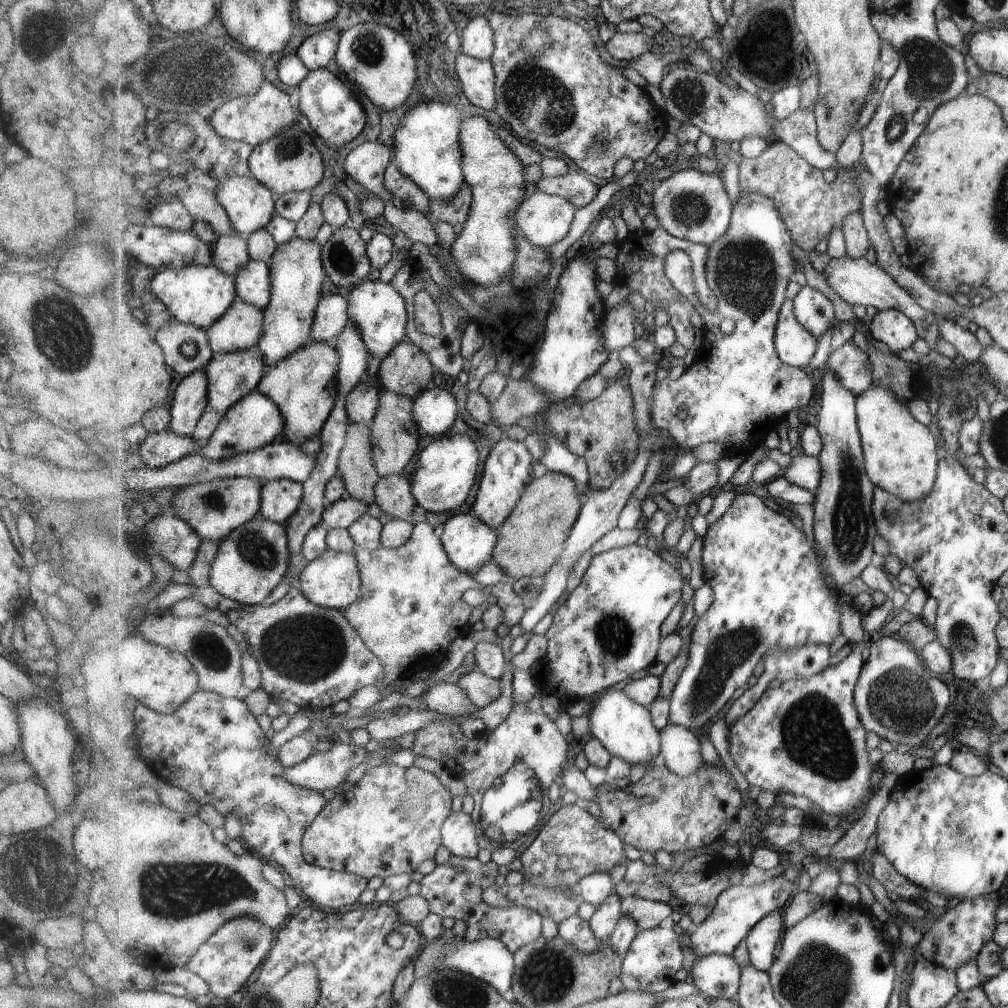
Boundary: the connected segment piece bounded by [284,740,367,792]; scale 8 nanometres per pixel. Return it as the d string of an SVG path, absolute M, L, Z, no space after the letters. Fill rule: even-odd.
M331 740L331 745L328 751L317 750L300 765L286 768L288 781L319 792L339 791L349 772L365 762L367 750L336 740Z

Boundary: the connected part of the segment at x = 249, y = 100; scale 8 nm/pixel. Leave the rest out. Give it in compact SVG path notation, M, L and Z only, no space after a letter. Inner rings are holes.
M264 80L261 88L254 95L243 95L226 102L211 116L215 130L231 140L238 140L256 147L283 132L287 127L304 120L302 110L291 102L290 94Z

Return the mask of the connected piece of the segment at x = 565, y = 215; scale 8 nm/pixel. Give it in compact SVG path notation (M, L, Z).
M537 191L528 196L516 212L517 228L535 246L547 249L569 234L577 209L559 195Z

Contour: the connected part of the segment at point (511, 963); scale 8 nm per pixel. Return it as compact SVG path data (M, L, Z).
M487 937L477 942L457 939L446 948L446 955L440 958L437 968L459 971L485 981L493 985L504 997L509 998L517 966L514 954L502 940Z

